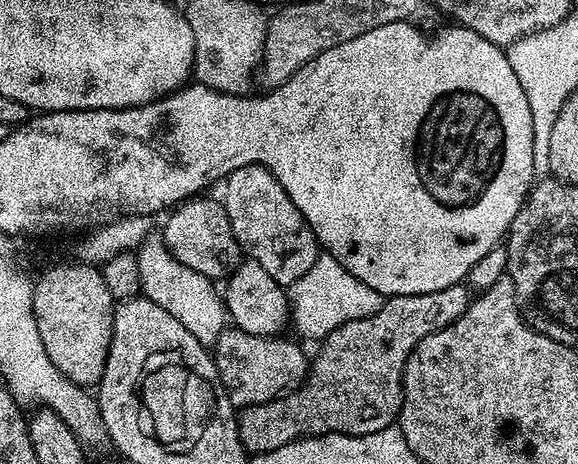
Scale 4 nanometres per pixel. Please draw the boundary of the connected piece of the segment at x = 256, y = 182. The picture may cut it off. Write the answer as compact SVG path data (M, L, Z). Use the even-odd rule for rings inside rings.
M260 163L234 169L223 187L222 202L234 237L240 242L241 252L251 262L262 265L262 269L266 269L266 273L270 273L270 277L274 277L281 287L291 287L298 277L310 269L310 265L314 265L318 244L316 234L310 230L294 201L290 201L286 189L282 189L274 173L267 171Z

